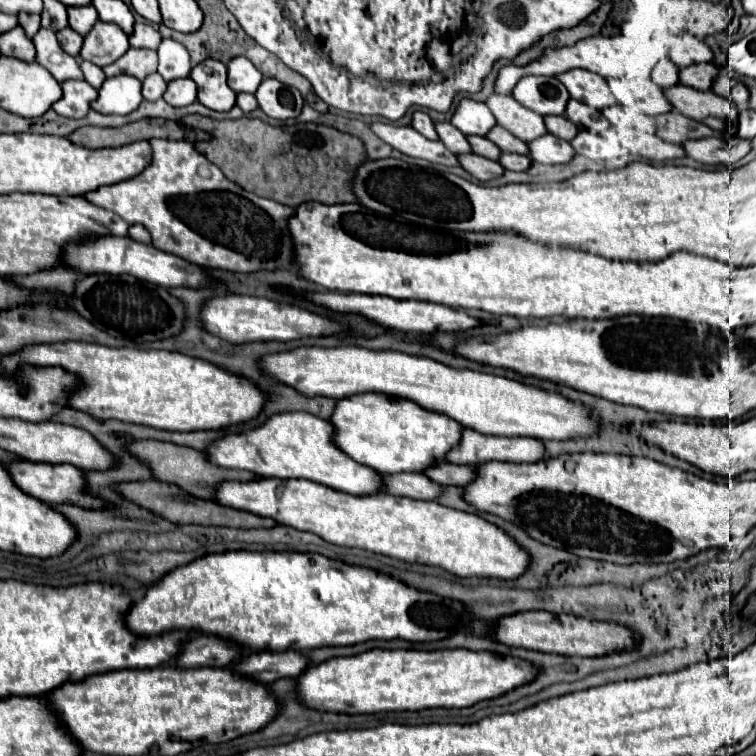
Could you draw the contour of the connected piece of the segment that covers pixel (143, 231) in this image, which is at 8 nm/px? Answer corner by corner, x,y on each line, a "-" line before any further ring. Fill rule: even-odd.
141,224
131,225
128,229
129,237
146,244
151,243
151,236
148,230

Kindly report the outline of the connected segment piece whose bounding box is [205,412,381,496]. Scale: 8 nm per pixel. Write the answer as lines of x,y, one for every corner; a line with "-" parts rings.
283,412
273,414
259,428
227,434
215,442
211,442
205,452
211,456
211,464
219,464
223,468
249,470
263,478
307,478
319,484
325,484
333,490
341,490
347,494
373,494
381,488
381,478
375,470
357,464
347,454
343,454
331,442
333,426
327,420
319,420
307,412

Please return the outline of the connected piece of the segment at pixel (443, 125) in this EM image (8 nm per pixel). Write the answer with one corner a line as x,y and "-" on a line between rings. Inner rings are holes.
437,122
435,124
437,128
437,134
441,138
441,142
453,152
453,154
469,154
471,152
471,146
467,142
467,138
449,122

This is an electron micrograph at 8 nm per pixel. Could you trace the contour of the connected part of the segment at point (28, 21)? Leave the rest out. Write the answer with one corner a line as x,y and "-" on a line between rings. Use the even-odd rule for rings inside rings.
19,12
19,24
25,28
27,36
33,38
39,30
39,22
41,22
41,16
39,14
27,14
27,12

